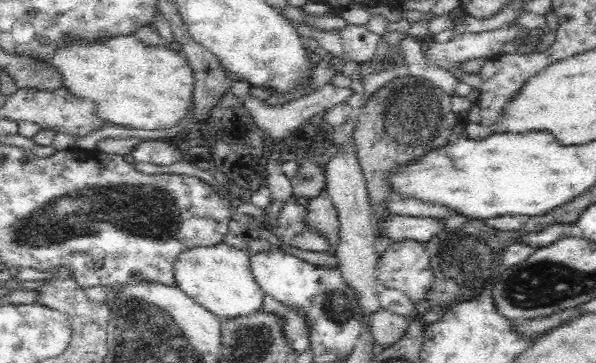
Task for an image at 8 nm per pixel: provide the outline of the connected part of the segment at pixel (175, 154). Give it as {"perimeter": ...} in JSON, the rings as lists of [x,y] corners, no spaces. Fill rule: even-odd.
{"perimeter":[[[145,140],[137,144],[131,152],[131,160],[149,162],[155,166],[171,166],[183,162],[183,154],[176,146],[171,146],[162,140]]]}

